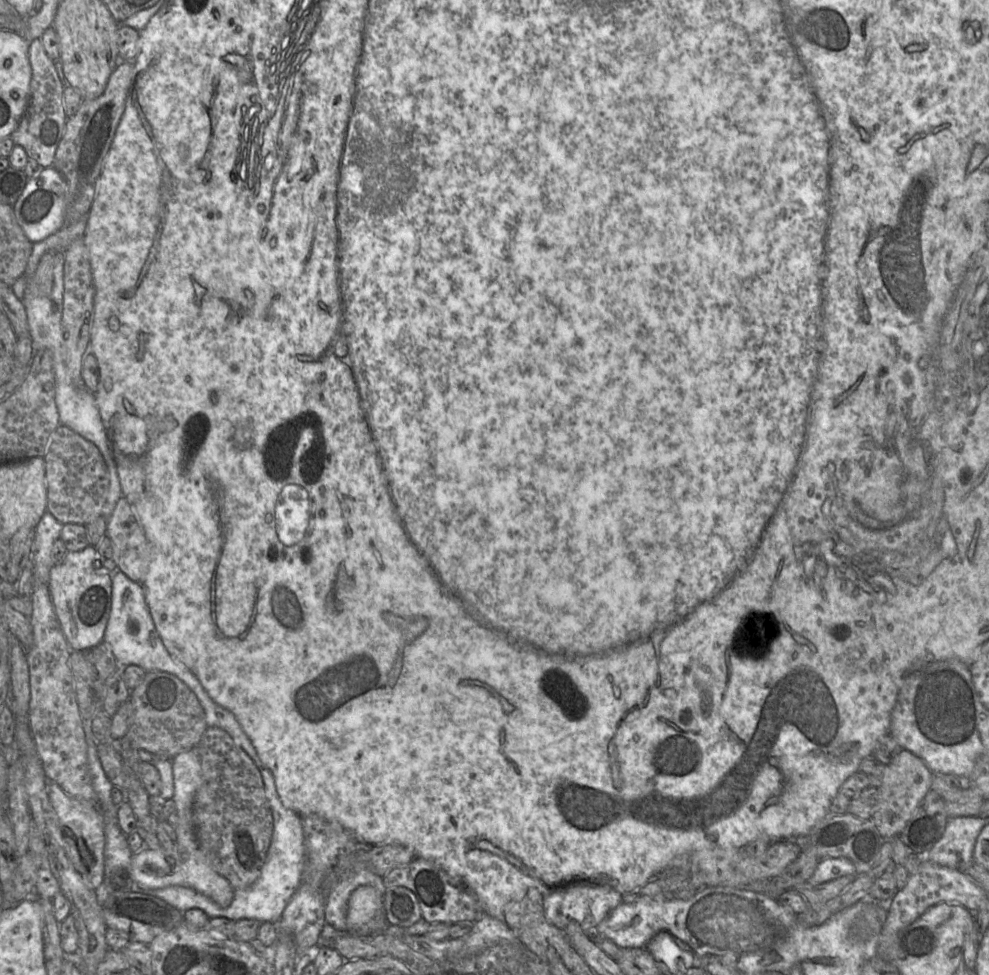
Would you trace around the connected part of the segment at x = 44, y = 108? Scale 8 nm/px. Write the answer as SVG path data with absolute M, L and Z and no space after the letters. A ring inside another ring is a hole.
M40 39L30 41L28 49L31 66L29 99L26 109L16 128L10 134L14 144L24 148L28 158L34 159L43 167L52 166L57 146L63 136L67 117L64 112L63 86Z

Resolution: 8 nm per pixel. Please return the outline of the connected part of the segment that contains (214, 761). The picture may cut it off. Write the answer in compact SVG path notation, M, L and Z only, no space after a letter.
M207 727L197 748L202 772L192 816L197 842L210 866L226 878L235 891L248 888L261 874L273 834L273 816L261 773L250 756L221 728Z

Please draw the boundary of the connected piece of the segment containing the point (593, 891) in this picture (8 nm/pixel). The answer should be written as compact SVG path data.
M568 882L560 888L554 888L545 895L543 901L544 917L550 924L562 930L570 922L575 921L580 924L584 931L593 932L612 910L624 902L626 893L629 892L622 892L608 885Z

